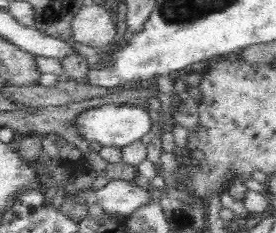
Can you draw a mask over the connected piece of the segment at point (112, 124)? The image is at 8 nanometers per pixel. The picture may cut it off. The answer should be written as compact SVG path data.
M126 103L88 109L76 124L86 140L119 148L140 141L152 131L149 111Z

